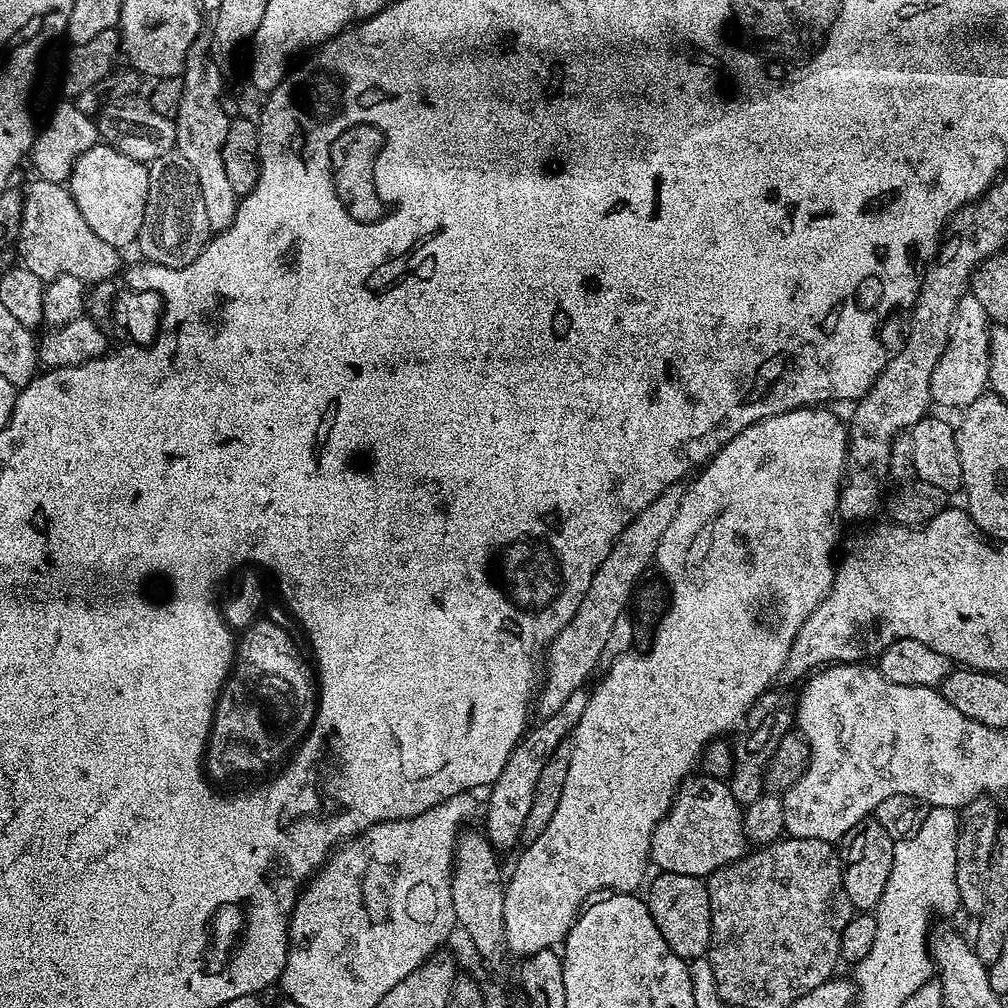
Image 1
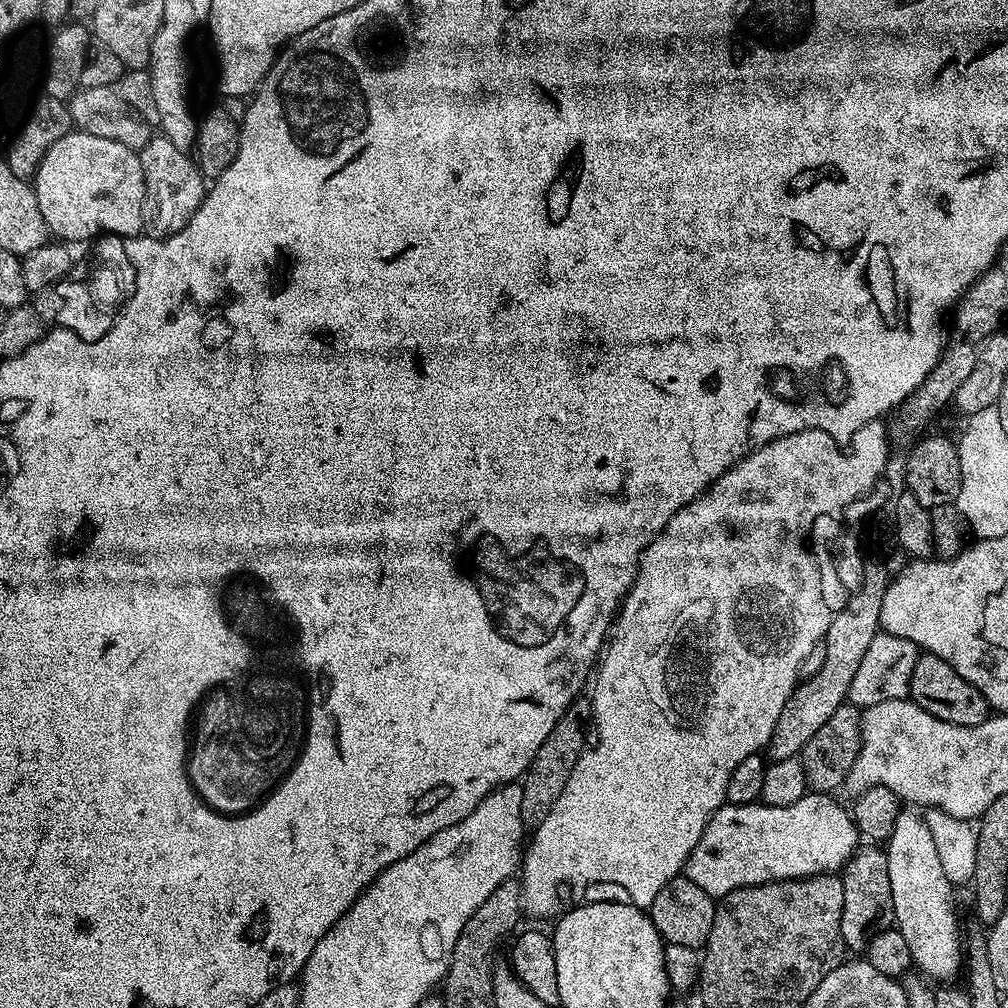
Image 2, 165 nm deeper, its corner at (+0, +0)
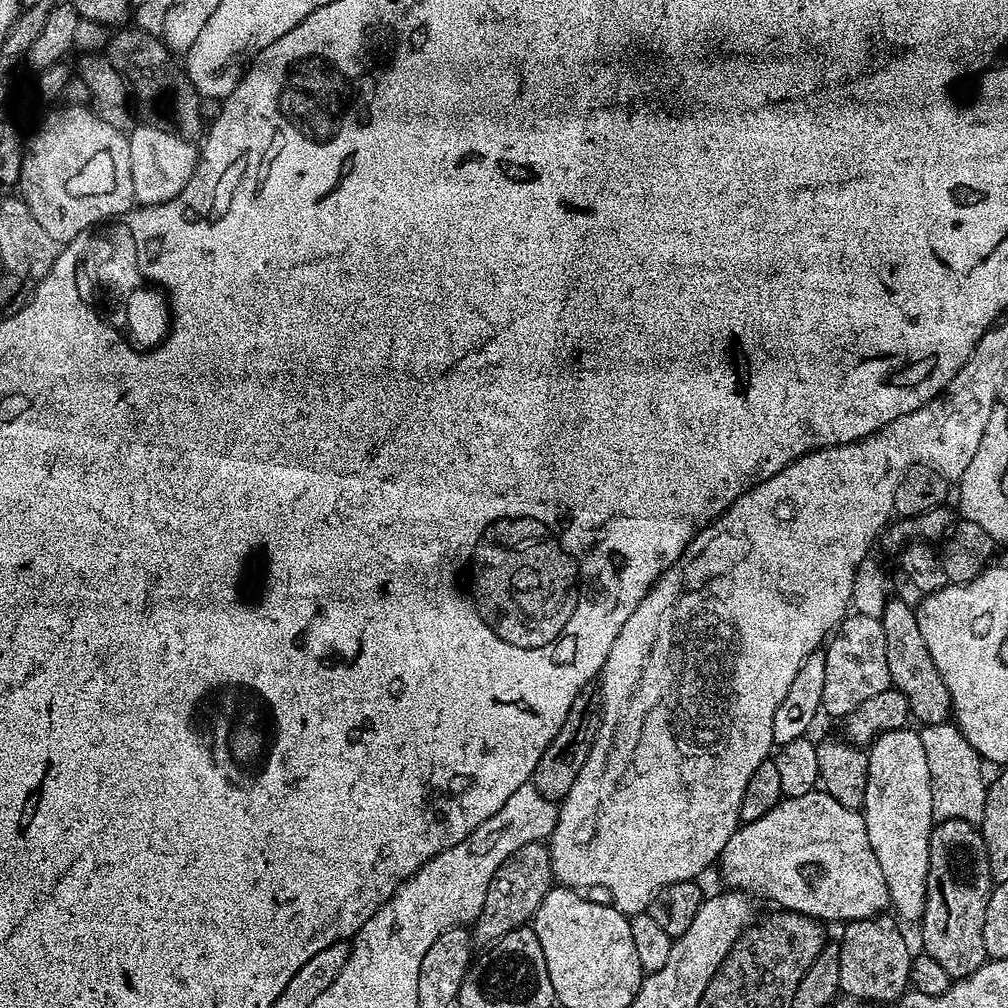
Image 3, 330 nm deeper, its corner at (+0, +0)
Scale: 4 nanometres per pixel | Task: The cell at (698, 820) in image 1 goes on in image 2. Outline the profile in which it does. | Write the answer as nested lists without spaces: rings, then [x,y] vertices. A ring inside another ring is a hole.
[[[809,791],[798,802],[783,808],[763,802],[755,804],[724,803],[710,818],[698,846],[684,863],[683,875],[694,886],[702,886],[713,898],[723,898],[739,888],[769,884],[775,880],[801,880],[803,876],[836,874],[852,859],[862,837],[856,830],[849,809],[836,801],[832,794]]]

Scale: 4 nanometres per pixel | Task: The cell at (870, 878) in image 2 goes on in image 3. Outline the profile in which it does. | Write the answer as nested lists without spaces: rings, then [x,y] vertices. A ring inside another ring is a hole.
[[[888,914],[871,916],[865,920],[849,920],[843,925],[844,937],[839,937],[838,943],[840,946],[840,990],[845,997],[865,1002],[877,1000],[880,1004],[891,1005],[904,995],[910,984],[909,976],[914,956],[912,952],[908,953],[908,944],[904,941],[899,926],[901,927]]]

